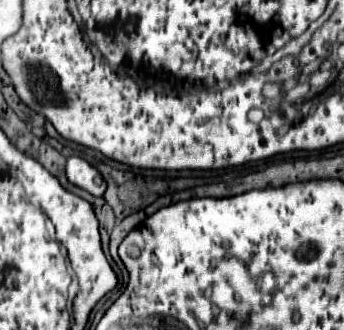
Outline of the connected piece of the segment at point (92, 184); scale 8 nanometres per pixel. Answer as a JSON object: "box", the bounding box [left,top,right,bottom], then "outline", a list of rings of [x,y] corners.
{"box":[66,156,106,196],"outline":[[[76,156],[68,158],[66,176],[74,186],[90,192],[92,196],[104,196],[106,192],[106,182],[102,174],[82,158],[76,158]]]}

